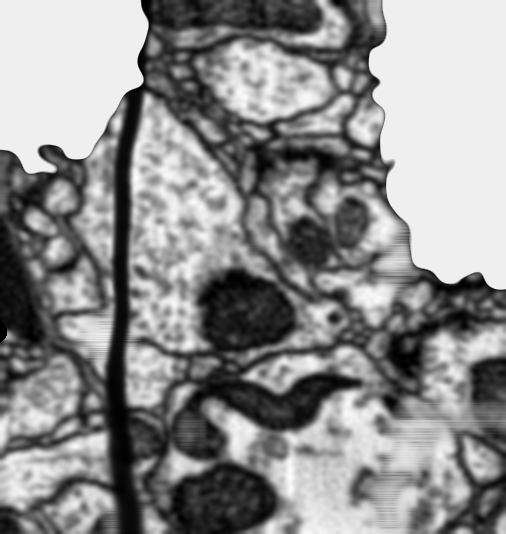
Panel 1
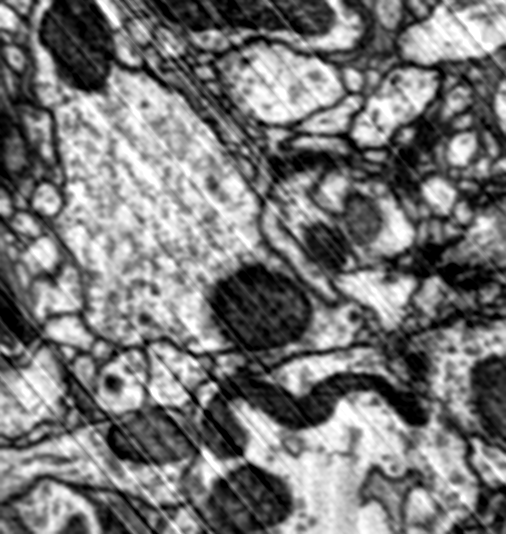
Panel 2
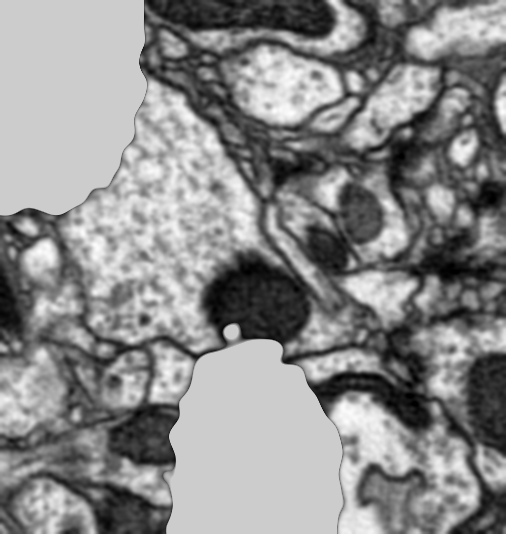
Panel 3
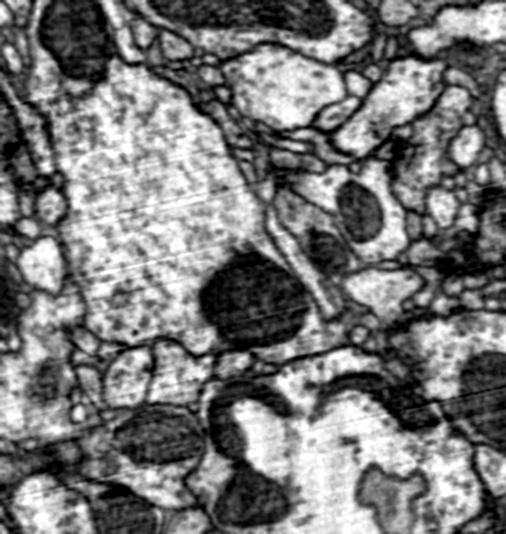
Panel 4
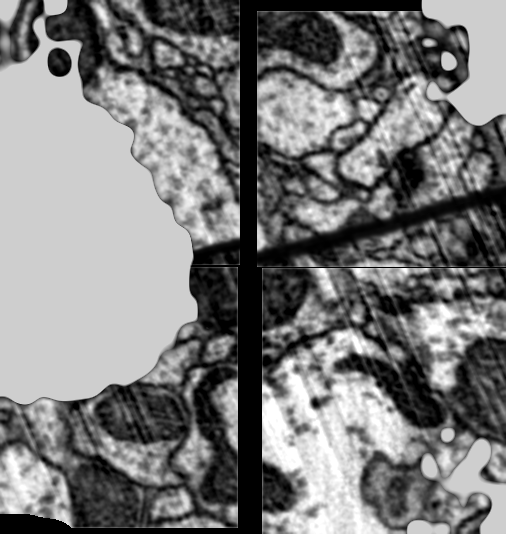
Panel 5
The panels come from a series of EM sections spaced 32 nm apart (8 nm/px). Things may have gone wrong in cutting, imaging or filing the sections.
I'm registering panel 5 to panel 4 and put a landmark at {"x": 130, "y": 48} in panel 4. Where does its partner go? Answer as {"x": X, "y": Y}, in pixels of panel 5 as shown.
{"x": 120, "y": 56}

